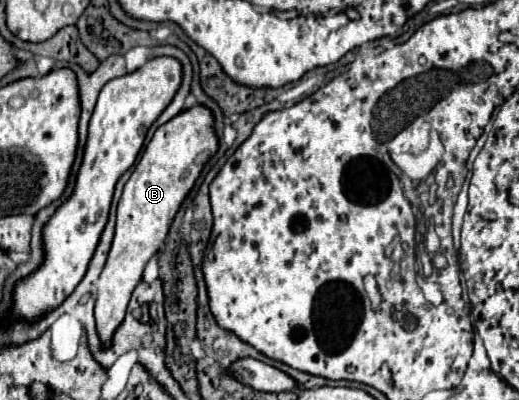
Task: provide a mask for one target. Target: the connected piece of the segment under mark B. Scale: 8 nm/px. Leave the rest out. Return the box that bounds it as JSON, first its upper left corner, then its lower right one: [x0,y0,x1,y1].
[95,105,219,343]

